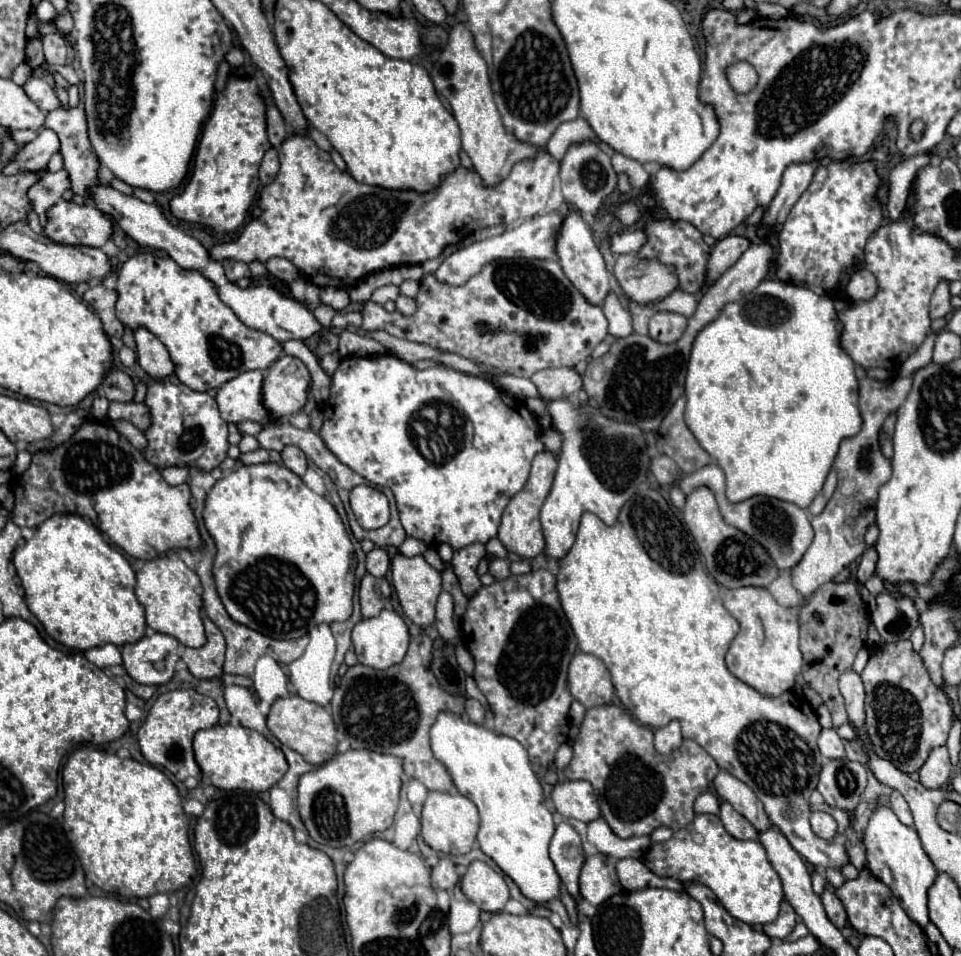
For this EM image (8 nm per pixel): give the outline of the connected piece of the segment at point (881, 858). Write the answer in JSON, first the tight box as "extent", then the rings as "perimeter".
{"extent":[864,805,938,929],"perimeter":[[[878,805],[876,813],[872,815],[864,831],[864,845],[866,845],[866,861],[874,877],[892,889],[892,893],[900,899],[902,909],[908,913],[908,917],[924,929],[930,923],[928,889],[934,885],[938,871],[934,869],[930,857],[924,853],[916,829],[900,823],[900,819],[894,815],[890,807]]]}

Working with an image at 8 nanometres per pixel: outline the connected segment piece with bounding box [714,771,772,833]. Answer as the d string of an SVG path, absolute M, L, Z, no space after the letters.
M720 771L714 779L714 787L716 793L724 801L728 801L740 815L744 815L756 827L758 833L764 833L772 827L762 801L754 795L754 791L750 791L750 787L746 787L746 783L738 781L726 771Z

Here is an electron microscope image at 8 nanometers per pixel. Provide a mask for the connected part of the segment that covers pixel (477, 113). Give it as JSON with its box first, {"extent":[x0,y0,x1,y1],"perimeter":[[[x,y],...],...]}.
{"extent":[432,25,538,187],"perimeter":[[[456,25],[450,33],[448,45],[442,51],[440,59],[434,63],[432,81],[436,91],[450,103],[454,119],[462,131],[462,149],[470,155],[474,171],[480,175],[486,187],[498,185],[506,179],[512,167],[524,159],[534,159],[538,155],[538,147],[516,139],[502,123],[498,109],[494,107],[488,69],[484,59],[474,47],[474,37],[466,25]]]}

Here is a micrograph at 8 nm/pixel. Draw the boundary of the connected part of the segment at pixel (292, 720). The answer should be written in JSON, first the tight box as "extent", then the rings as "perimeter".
{"extent":[268,695,336,765],"perimeter":[[[298,695],[276,699],[272,703],[268,713],[268,729],[282,745],[298,751],[312,765],[320,765],[336,753],[336,725],[330,713],[322,705],[306,701]]]}

